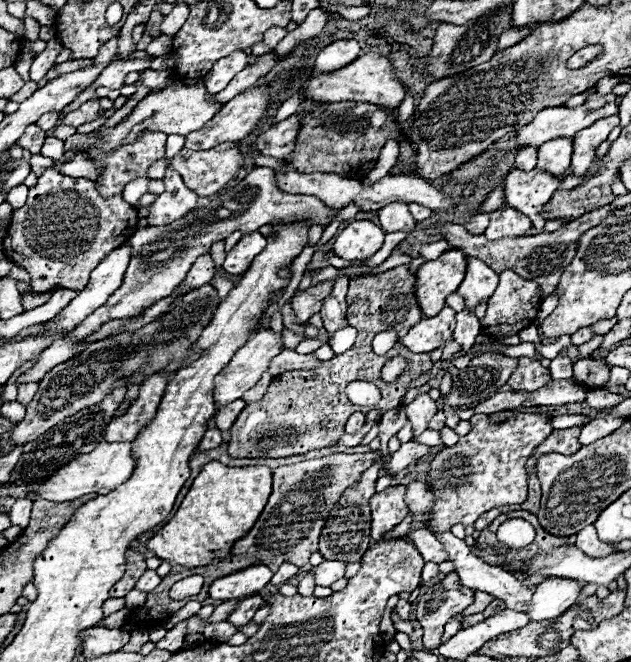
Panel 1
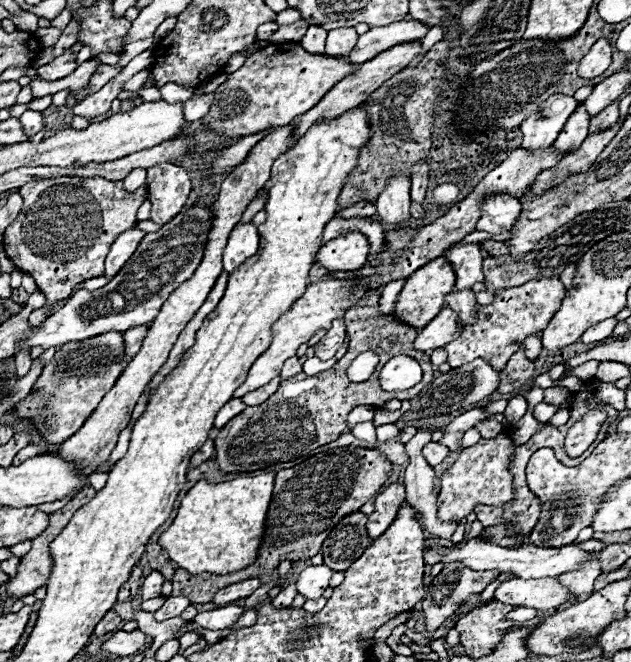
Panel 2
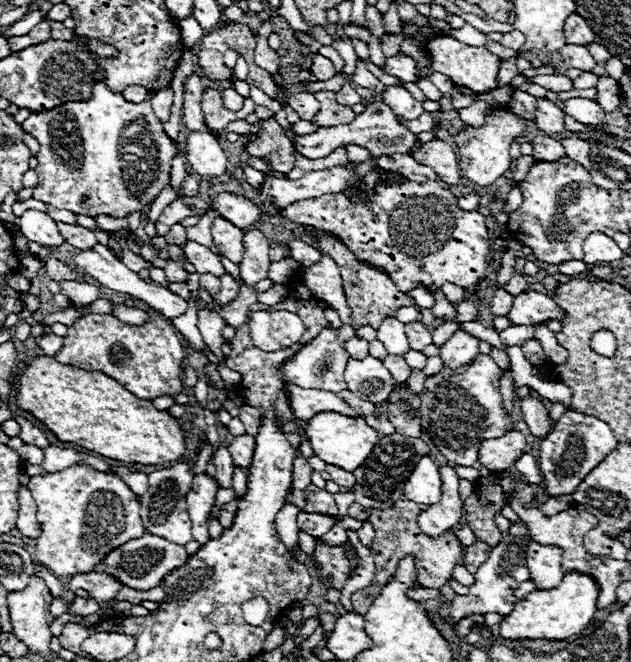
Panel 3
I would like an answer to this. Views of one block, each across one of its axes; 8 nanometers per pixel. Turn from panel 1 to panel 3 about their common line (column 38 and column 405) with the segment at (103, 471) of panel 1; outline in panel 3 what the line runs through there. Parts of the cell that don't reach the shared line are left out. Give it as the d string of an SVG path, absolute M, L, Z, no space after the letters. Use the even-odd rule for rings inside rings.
M422 456L404 484L404 498L416 504L436 504L442 496L442 480L436 462L430 456Z

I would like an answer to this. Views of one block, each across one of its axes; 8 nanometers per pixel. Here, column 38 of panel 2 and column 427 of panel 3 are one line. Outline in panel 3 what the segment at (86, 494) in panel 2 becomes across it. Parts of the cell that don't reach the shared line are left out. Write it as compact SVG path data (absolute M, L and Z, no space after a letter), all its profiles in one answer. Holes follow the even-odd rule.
M396 500L396 504L392 504L390 508L386 510L372 510L370 512L370 518L368 522L374 526L376 530L376 536L374 536L374 542L372 542L372 556L376 560L376 578L374 582L364 588L364 590L358 590L352 594L352 608L354 612L358 614L366 614L372 600L380 594L380 590L390 582L390 578L394 576L396 568L398 568L398 560L406 554L414 554L418 556L418 582L422 588L442 588L444 584L448 584L448 580L452 578L452 570L454 566L458 564L460 556L462 556L462 544L460 540L456 538L456 534L452 530L436 536L436 538L430 538L426 536L420 528L418 528L418 506L410 500Z

